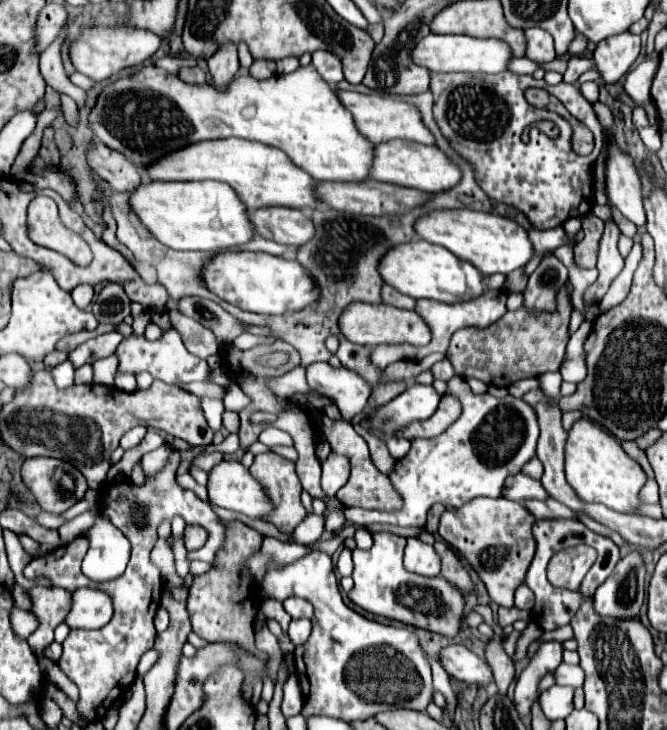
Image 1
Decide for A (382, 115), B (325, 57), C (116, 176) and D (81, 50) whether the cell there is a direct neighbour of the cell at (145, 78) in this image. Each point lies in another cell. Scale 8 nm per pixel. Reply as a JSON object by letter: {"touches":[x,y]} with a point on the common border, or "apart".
{"A":{"touches":[353,118]},"B":{"touches":[320,76]},"C":{"touches":[121,153]},"D":{"touches":[142,65]}}

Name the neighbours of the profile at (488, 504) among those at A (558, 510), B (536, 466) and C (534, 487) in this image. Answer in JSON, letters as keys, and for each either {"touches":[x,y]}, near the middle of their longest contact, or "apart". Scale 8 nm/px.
{"A":{"touches":[528,510]},"B":"apart","C":{"touches":[511,499]}}

